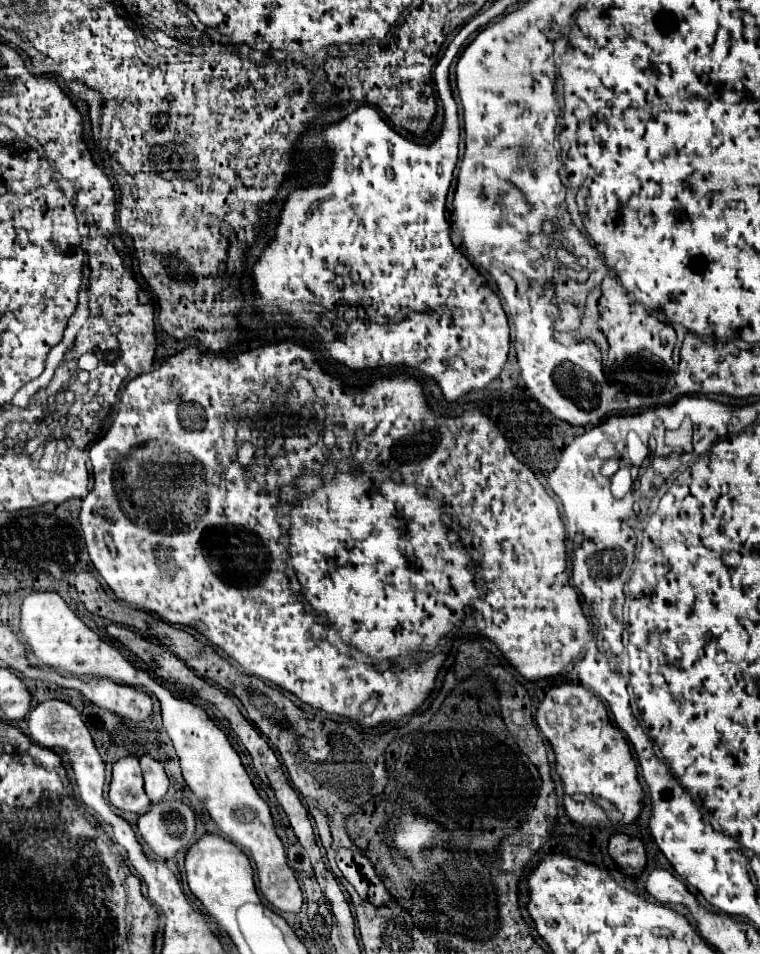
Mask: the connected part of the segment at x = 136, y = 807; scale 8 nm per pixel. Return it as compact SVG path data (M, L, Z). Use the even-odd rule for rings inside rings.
M136 756L120 758L112 768L110 804L122 812L142 814L150 808L150 798L144 792L142 772Z

